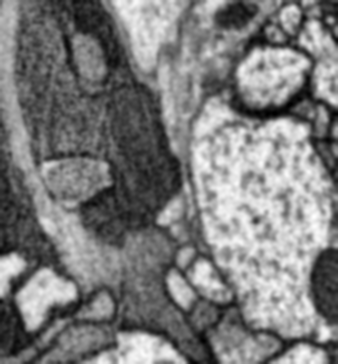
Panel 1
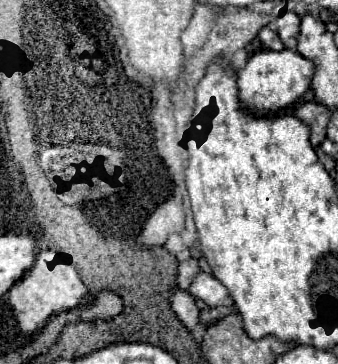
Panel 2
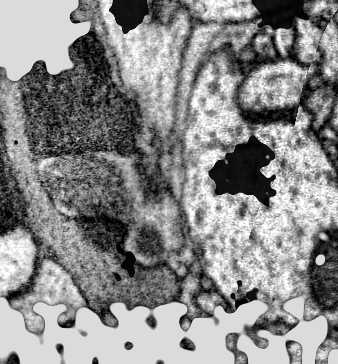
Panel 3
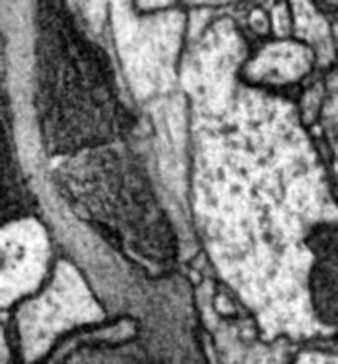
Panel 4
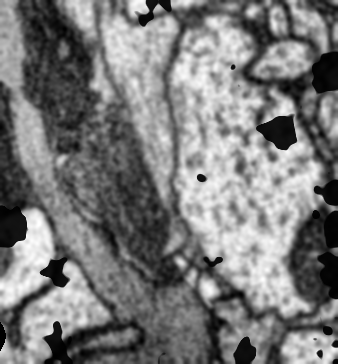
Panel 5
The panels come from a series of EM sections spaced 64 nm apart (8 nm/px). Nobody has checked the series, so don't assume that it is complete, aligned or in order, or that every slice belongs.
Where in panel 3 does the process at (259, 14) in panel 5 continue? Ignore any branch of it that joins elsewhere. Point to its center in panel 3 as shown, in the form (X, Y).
(264, 46)

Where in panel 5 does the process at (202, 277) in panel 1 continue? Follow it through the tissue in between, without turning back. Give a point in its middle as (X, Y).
(208, 289)

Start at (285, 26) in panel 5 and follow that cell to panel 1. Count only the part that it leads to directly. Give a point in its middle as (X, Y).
(292, 17)

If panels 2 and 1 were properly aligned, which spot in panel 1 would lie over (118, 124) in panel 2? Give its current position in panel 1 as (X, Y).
(117, 133)

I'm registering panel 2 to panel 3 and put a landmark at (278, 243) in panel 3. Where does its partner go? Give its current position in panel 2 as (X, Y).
(275, 253)

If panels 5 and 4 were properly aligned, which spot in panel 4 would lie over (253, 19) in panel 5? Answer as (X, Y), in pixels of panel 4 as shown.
(255, 19)

